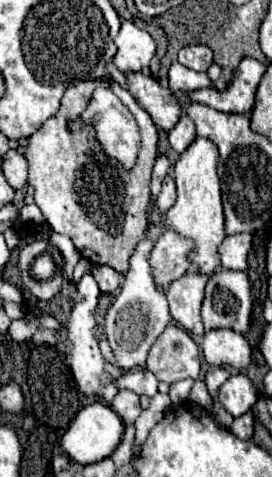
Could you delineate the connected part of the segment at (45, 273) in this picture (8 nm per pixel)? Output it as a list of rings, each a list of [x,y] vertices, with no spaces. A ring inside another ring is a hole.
[[[46,253],[37,256],[37,258],[33,260],[33,264],[31,264],[31,276],[33,276],[35,280],[39,280],[39,282],[51,280],[53,274],[55,274],[55,270],[57,270],[57,268],[55,262],[53,262],[53,258]]]

